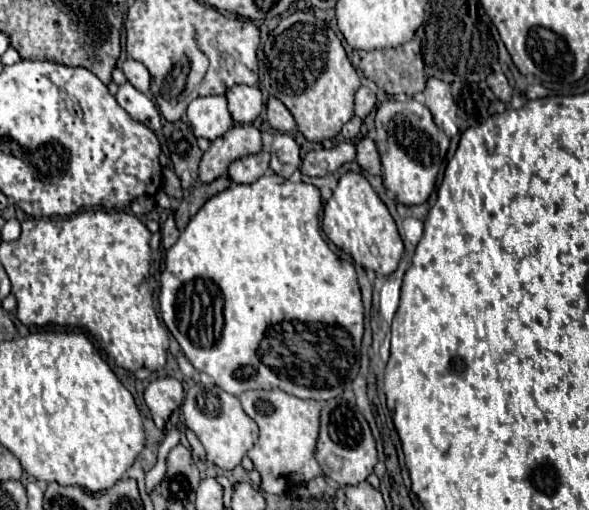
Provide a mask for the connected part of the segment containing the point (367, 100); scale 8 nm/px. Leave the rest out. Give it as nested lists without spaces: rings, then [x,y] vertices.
[[[361,86],[357,90],[357,94],[355,94],[355,116],[365,120],[371,114],[371,110],[375,108],[375,104],[377,104],[375,92],[371,88],[367,88],[367,86]]]

